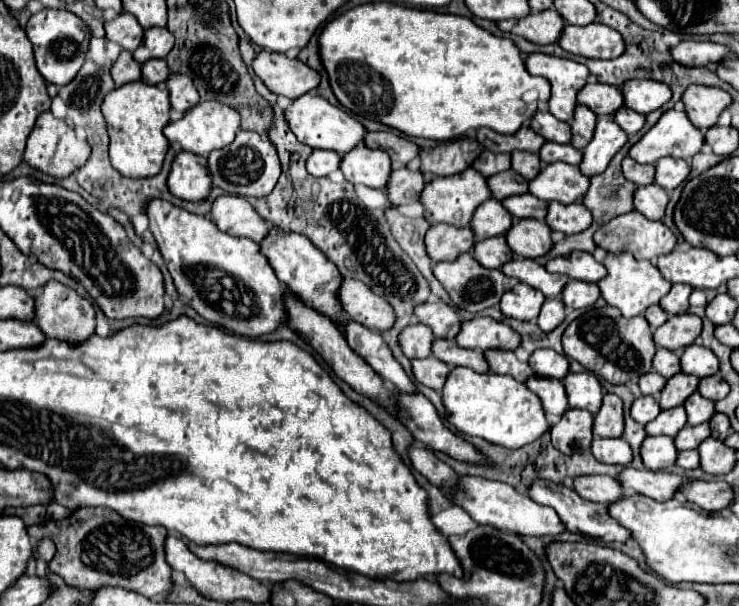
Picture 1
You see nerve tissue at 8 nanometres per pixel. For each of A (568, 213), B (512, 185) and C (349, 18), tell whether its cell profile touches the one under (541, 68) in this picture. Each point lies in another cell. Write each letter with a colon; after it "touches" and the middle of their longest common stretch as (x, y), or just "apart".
A: apart
B: apart
C: touches (541, 76)

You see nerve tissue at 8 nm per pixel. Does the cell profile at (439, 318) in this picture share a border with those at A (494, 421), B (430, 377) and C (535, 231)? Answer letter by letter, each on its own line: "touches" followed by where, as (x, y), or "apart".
A: apart
B: apart
C: apart

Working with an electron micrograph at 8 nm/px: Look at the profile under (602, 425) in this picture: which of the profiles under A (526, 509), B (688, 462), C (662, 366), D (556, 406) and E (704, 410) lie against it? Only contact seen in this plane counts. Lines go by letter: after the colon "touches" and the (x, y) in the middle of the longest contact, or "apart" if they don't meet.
A: apart
B: apart
C: apart
D: apart
E: apart

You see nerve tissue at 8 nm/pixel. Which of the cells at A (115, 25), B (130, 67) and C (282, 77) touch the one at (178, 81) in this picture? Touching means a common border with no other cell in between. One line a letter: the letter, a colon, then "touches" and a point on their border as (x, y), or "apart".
A: apart
B: apart
C: apart

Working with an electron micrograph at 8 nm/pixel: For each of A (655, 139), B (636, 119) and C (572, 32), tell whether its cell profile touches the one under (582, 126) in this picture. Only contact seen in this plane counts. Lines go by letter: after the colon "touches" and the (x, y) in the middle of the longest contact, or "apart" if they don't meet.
A: apart
B: apart
C: apart

